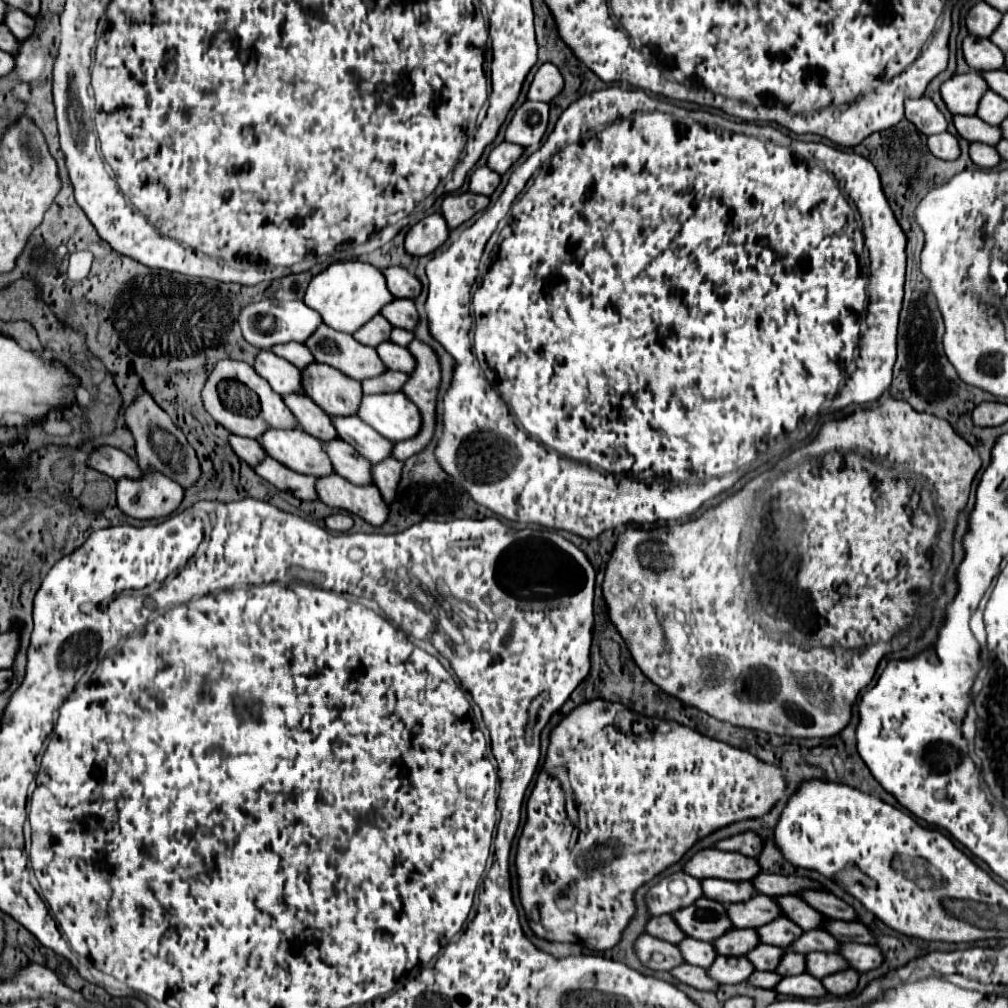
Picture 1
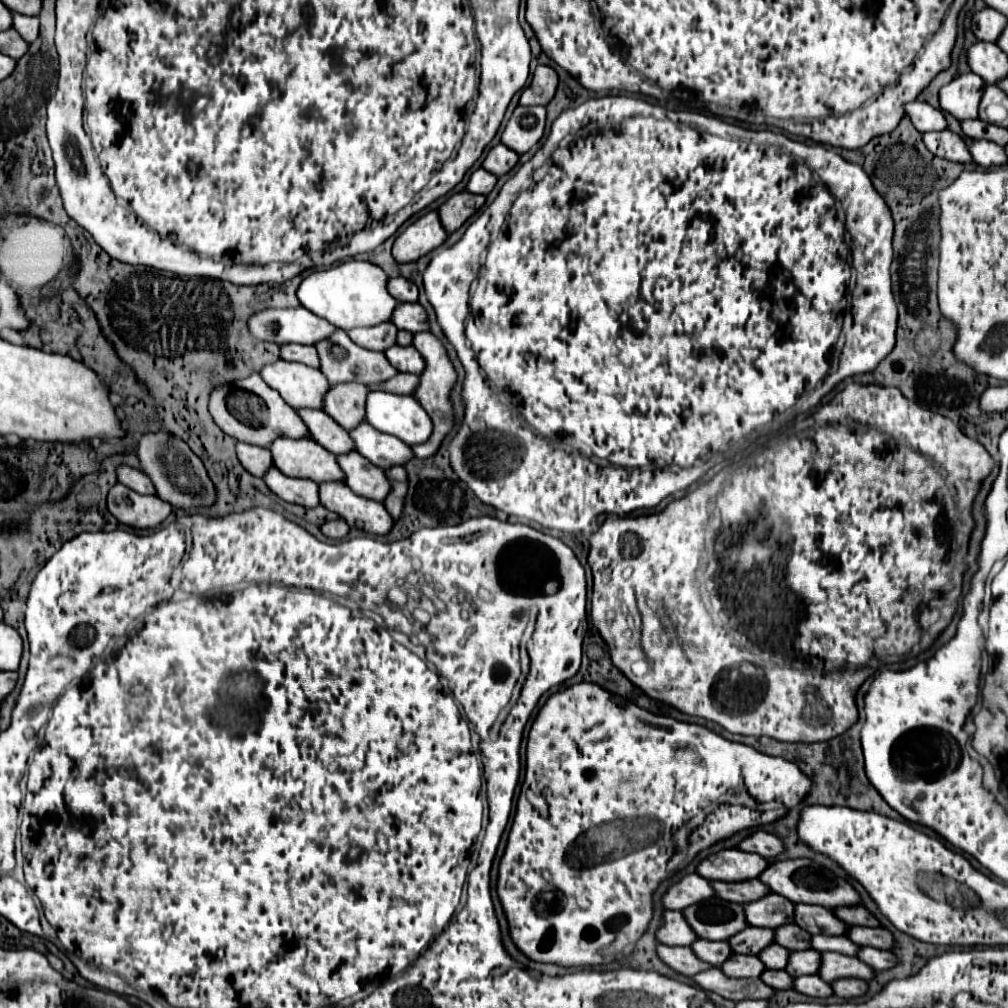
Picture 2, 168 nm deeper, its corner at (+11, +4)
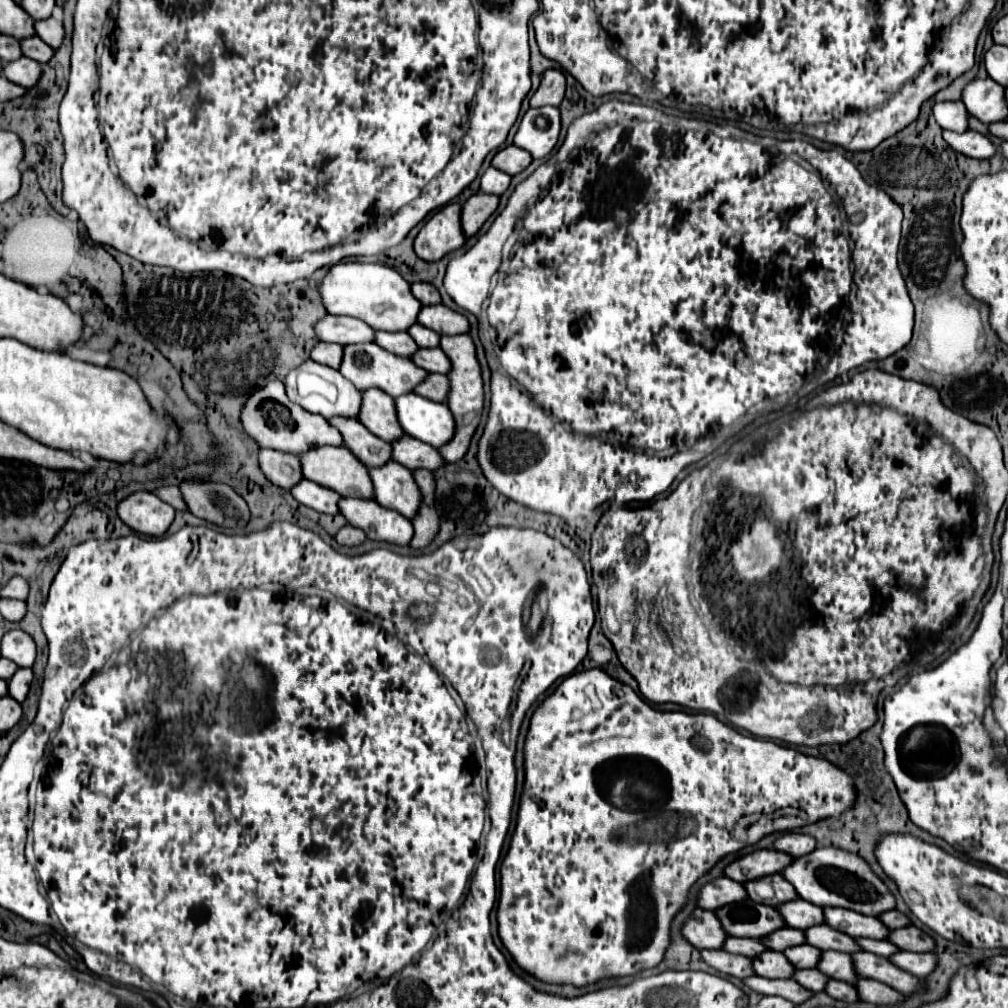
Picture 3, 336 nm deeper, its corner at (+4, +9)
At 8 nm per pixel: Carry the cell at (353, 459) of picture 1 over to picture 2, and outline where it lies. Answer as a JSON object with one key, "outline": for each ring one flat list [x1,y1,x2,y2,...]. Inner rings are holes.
{"outline":[[358,452,338,456,338,464,346,474,346,484,362,498,382,502,390,494,390,482,386,482,386,472,374,466,370,460,362,458]]}

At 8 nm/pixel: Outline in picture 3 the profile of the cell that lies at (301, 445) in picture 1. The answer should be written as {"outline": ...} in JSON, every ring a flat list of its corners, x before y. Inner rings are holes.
{"outline":[[323,445,323,447,313,447,305,453,299,455,299,463,301,463,301,473,305,479,315,481,323,487,335,489,339,495,345,497,373,497,373,485,369,485,369,475,367,475,367,467,357,461,357,457,353,457,353,453,349,453,349,449,341,447,333,447,333,445]]}

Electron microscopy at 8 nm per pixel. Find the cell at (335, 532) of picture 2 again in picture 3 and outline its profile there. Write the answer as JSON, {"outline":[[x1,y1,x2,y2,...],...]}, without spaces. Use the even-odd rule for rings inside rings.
{"outline":[[345,525,337,531,335,535,335,541,339,545,357,545,357,543,363,543,365,541,365,533,359,529,359,527,353,527,353,525]]}

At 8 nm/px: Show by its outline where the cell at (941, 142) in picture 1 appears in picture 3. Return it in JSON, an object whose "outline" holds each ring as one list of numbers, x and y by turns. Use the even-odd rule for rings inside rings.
{"outline":[[967,129,965,133,943,131,943,139,949,147,953,147,957,153,963,153,967,157,989,159,995,155,995,145,985,135,971,129]]}

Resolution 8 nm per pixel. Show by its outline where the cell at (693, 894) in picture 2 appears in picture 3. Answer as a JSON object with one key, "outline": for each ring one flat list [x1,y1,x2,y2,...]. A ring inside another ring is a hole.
{"outline":[[717,877,705,885,701,885,699,895,697,895,697,905,701,909,717,909,721,905,733,903,733,901,743,901,747,899,747,893,741,883,731,881,727,877]]}

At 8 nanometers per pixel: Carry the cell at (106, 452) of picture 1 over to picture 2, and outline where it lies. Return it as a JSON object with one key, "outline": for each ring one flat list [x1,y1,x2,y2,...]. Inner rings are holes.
{"outline":[[130,466,118,468,118,482,122,482,128,488,134,488,134,492,140,492,140,494,156,494,150,478,146,474,130,468]]}

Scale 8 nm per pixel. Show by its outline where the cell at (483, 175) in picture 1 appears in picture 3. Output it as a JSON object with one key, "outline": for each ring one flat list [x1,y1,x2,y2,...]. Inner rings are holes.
{"outline":[[489,167,483,175,481,175,481,191,483,193,493,193,493,195,501,195,505,193,505,189,509,187,511,177,503,171,497,171,495,167]]}

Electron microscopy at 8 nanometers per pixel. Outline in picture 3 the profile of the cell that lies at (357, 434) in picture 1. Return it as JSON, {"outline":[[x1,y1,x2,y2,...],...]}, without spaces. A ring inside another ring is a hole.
{"outline":[[401,435,391,443,391,459,405,465,407,469,437,469,437,465,443,465,445,461,437,453,435,447,429,443,423,443,411,435]]}

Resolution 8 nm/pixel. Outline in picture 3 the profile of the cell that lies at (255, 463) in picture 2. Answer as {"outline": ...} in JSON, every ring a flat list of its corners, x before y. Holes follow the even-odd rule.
{"outline":[[259,449,259,467,271,483,283,489,291,489,293,481,301,479,301,467,297,465,297,455,293,453]]}

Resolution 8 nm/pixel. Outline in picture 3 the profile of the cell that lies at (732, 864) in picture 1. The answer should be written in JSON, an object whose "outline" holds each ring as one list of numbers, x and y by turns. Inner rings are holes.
{"outline":[[757,849,751,851,739,859,735,859,733,863,729,863,725,867,725,877,737,881,737,883,745,883,757,877,765,877,765,875,773,875,779,873,783,869,783,865,789,865,793,861,793,857,775,851,775,849]]}

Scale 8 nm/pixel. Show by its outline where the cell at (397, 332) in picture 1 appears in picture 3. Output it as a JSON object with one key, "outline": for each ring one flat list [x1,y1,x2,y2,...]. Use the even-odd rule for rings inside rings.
{"outline":[[419,323,411,325,407,329,407,333,413,337,413,341,419,345,419,347,437,347,437,339,439,339,439,333,435,333,433,329,427,329]]}

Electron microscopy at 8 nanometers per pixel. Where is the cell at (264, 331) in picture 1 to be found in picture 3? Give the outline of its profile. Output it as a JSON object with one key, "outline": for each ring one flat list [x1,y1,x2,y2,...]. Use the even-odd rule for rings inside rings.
{"outline":[[325,315,313,325,313,329,321,341,329,341,329,343,351,345,357,341,373,341,373,329,365,325,361,319,353,319,353,317]]}

